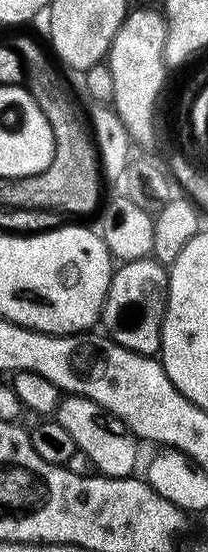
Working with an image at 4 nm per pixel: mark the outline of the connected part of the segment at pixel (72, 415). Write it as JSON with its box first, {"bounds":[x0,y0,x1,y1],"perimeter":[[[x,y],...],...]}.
{"bounds":[54,394,138,478],"perimeter":[[[79,394],[65,395],[55,410],[54,420],[71,433],[78,450],[92,460],[95,469],[101,475],[110,478],[125,478],[135,473],[138,440],[123,421],[104,409],[102,405],[96,404],[88,397],[80,397]]]}

